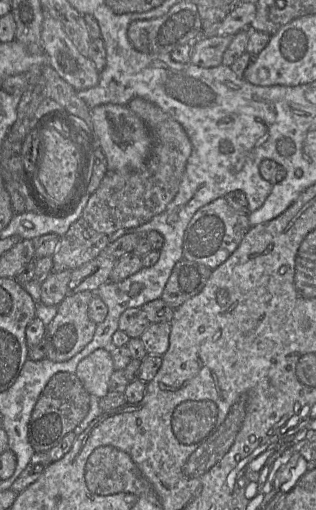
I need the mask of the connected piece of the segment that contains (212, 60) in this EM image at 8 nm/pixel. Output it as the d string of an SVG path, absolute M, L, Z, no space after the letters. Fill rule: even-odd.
M234 35L201 37L193 42L190 63L201 68L213 68L222 65L224 52Z

